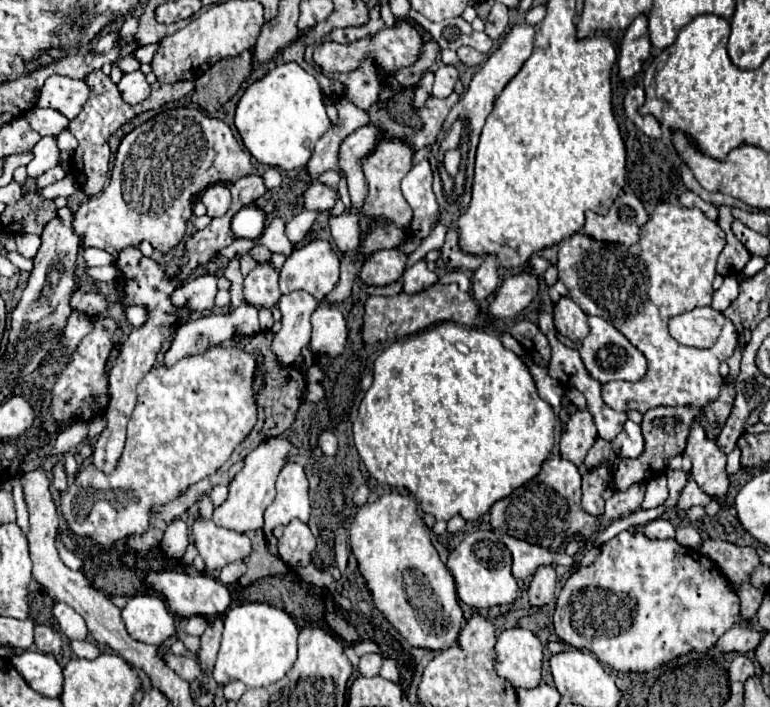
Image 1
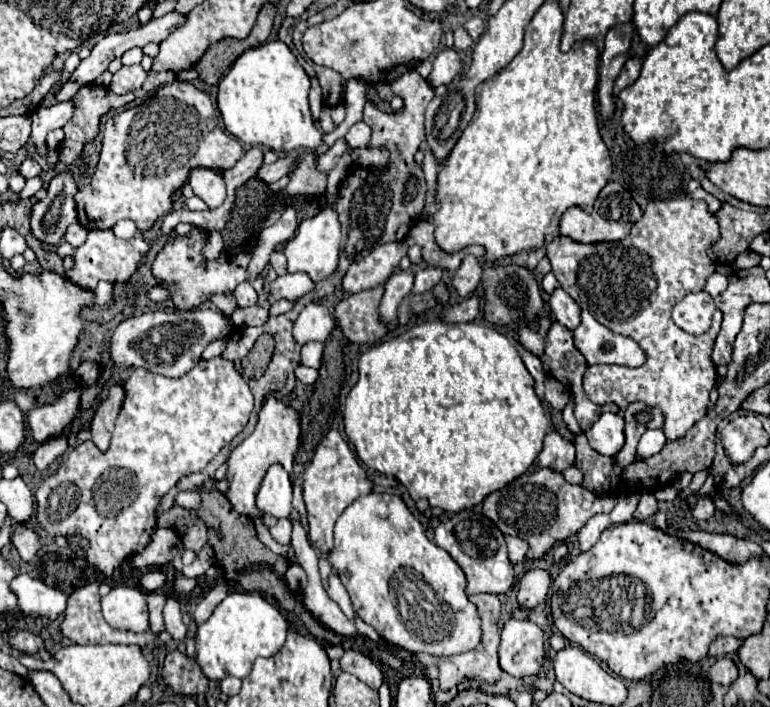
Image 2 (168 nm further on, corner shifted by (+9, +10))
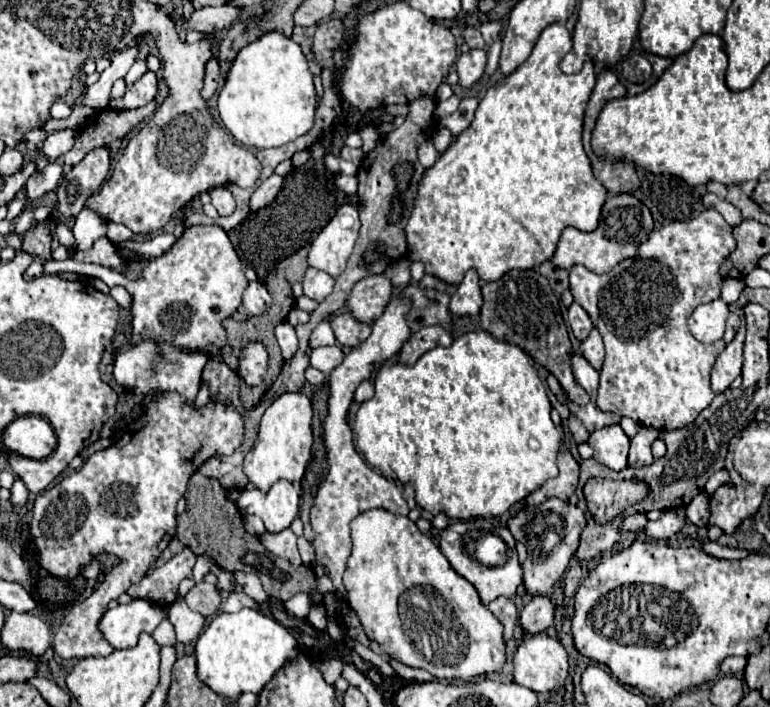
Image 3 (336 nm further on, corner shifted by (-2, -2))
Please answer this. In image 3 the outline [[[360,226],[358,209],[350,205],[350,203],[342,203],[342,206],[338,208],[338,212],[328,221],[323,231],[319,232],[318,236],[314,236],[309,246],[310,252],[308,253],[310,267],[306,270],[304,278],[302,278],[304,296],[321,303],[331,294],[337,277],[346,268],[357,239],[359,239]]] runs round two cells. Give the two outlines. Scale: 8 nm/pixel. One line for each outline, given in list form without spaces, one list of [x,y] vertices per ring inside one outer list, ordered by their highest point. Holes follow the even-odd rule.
[[[342,203],[318,236],[310,244],[308,261],[317,268],[337,279],[347,266],[360,234],[359,211],[350,203]]]
[[[309,267],[305,272],[304,278],[302,278],[304,296],[321,303],[321,301],[331,294],[335,281],[336,279],[322,270]]]

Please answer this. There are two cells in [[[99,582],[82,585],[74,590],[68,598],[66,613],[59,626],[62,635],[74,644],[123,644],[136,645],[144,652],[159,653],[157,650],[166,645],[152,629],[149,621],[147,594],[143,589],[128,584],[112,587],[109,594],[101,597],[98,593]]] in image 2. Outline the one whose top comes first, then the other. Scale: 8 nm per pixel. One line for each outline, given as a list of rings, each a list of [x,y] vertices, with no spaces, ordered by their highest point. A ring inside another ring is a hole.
[[[93,581],[89,585],[82,585],[74,590],[68,598],[66,613],[63,617],[62,624],[59,626],[62,635],[69,638],[74,644],[89,645],[89,644],[123,644],[136,645],[144,652],[159,653],[157,650],[163,648],[166,650],[166,645],[153,629],[146,632],[135,633],[131,631],[119,631],[110,627],[104,620],[101,612],[101,594],[98,593],[99,582]]]
[[[128,584],[112,587],[109,594],[101,597],[101,612],[106,623],[119,631],[131,631],[135,633],[146,632],[152,629],[149,621],[148,605],[146,604],[147,594],[143,589]]]

